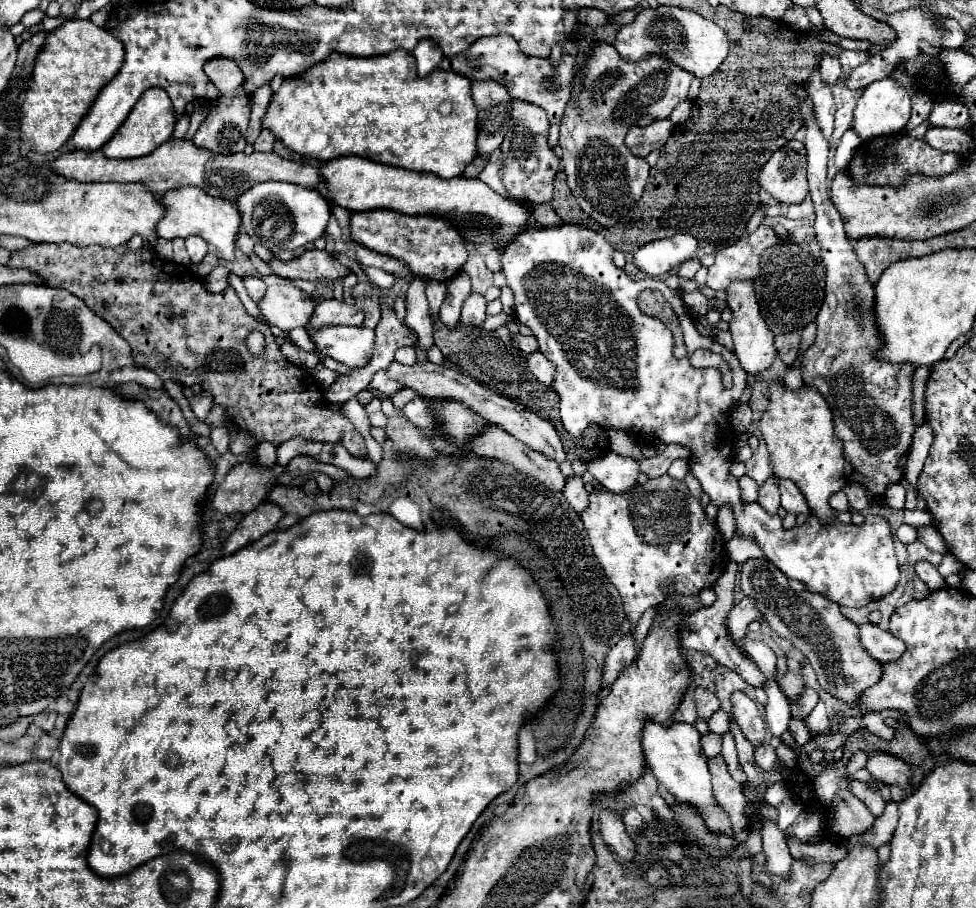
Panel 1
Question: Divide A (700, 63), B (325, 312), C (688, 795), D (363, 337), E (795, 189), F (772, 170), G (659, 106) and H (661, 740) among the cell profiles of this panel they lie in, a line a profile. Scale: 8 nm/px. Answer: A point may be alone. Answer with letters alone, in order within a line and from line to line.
A
B
C H
D
E F
G

